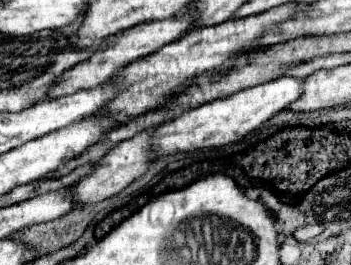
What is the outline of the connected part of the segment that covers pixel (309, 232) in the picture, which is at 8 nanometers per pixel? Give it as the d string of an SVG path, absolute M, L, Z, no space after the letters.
M306 225L306 227L302 227L302 229L298 229L298 231L294 233L294 239L300 241L300 243L306 243L306 241L314 239L314 237L320 235L320 233L322 233L322 227L320 227L320 225Z

